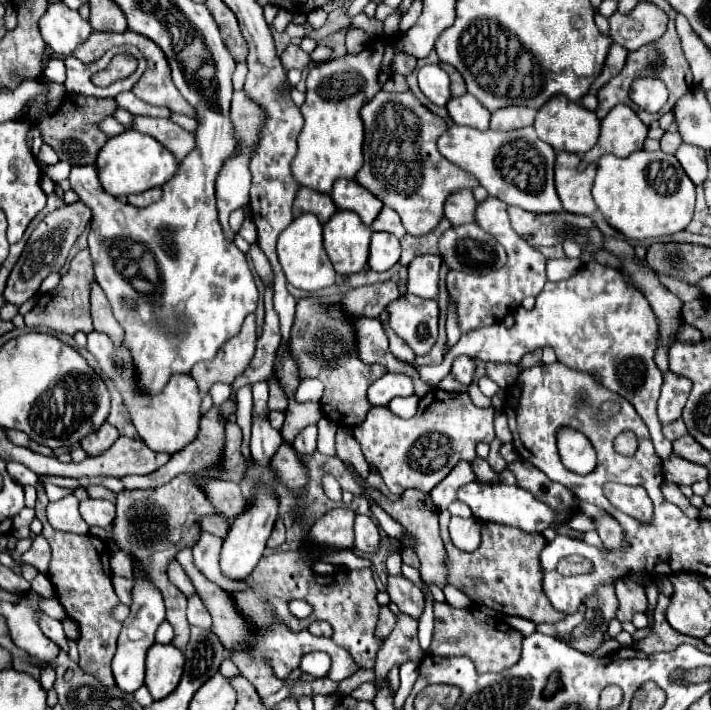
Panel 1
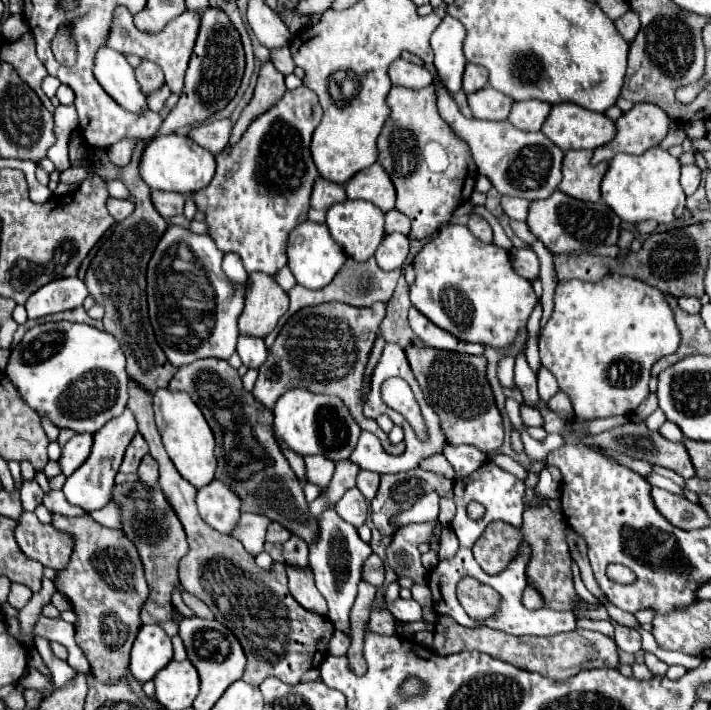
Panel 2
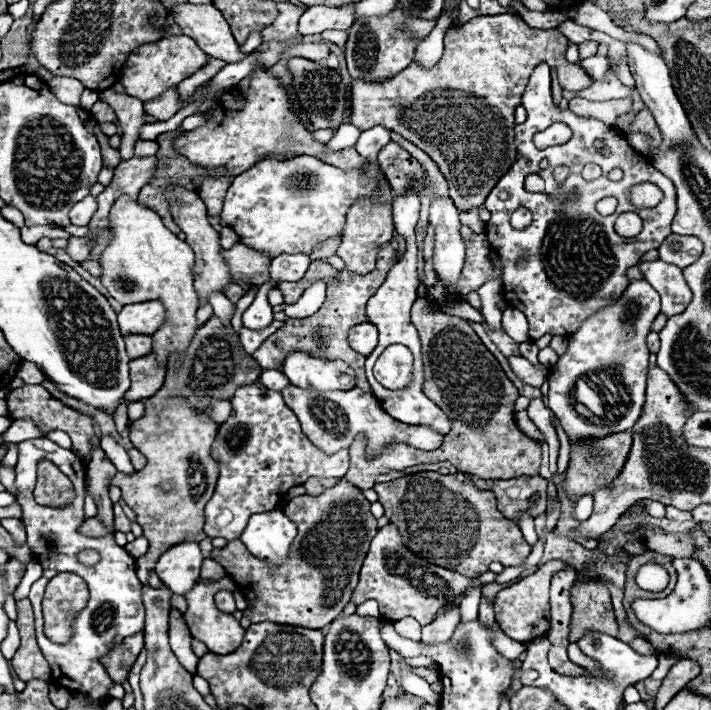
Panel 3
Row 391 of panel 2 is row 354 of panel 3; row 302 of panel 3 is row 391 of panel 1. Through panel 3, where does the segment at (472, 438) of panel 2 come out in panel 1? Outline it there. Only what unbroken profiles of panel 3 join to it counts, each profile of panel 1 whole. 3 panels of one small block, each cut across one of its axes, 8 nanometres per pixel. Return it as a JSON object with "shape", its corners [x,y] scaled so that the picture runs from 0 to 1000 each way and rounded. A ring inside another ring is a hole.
{"shape":[[[506,448],[501,454],[501,465],[504,465],[504,496],[506,496],[506,507],[512,507],[515,513],[537,513],[543,515],[546,524],[565,524],[574,527],[582,535],[582,555],[588,561],[594,561],[596,555],[602,555],[610,544],[599,541],[591,535],[588,518],[582,513],[565,510],[560,507],[549,490],[546,490],[546,473],[543,465],[537,459],[534,451],[520,451],[520,448]]]}

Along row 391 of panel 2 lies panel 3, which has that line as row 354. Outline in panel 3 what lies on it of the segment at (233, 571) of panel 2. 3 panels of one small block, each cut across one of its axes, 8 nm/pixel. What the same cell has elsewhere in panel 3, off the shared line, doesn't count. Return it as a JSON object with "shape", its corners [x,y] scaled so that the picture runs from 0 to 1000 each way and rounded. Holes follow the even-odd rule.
{"shape":[[[180,470],[174,473],[174,479],[177,479],[177,496],[183,504],[197,504],[214,496],[214,473]]]}

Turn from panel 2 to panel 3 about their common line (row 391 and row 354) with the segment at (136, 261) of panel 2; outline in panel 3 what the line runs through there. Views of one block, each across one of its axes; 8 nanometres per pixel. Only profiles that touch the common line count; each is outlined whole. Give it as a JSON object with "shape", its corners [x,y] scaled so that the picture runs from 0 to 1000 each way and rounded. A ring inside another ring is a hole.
{"shape":[[[211,496],[211,501],[197,501],[194,507],[183,510],[183,530],[186,544],[177,552],[177,563],[191,566],[217,558],[222,546],[228,546],[233,518],[231,513],[222,513],[217,496]]]}

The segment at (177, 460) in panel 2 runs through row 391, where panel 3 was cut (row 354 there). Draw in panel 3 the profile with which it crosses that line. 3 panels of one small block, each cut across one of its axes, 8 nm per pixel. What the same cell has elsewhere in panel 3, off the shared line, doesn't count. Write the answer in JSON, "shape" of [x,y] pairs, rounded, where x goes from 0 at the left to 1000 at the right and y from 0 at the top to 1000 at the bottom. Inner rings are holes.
{"shape":[[[169,276],[158,287],[152,313],[155,313],[158,338],[138,363],[138,369],[143,375],[143,386],[138,392],[141,392],[143,403],[152,408],[152,414],[169,428],[228,423],[228,428],[233,434],[233,451],[236,454],[214,472],[214,490],[219,496],[222,507],[236,513],[236,501],[248,499],[248,496],[256,496],[264,487],[264,482],[270,479],[273,468],[276,468],[276,437],[281,434],[281,428],[278,428],[278,414],[273,408],[273,389],[270,389],[273,355],[262,341],[256,341],[248,330],[242,330],[228,315],[228,307],[219,299],[214,299],[205,290],[197,290],[183,276]]]}

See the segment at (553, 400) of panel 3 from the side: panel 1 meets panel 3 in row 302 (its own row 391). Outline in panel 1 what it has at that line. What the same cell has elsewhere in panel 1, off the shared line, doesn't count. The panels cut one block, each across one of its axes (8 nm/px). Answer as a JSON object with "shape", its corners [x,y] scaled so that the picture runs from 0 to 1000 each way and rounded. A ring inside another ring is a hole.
{"shape":[[[827,369],[796,394],[768,397],[748,437],[731,431],[723,439],[720,462],[696,454],[692,459],[653,470],[620,513],[594,515],[588,524],[595,538],[613,546],[632,525],[637,506],[647,499],[658,499],[681,510],[729,513],[737,499],[765,487],[774,487],[782,496],[785,510],[813,524],[833,527],[844,544],[880,561],[909,594],[925,642],[931,648],[942,642],[945,623],[931,611],[931,597],[925,594],[923,583],[923,563],[931,544],[931,524],[920,513],[920,493],[925,487],[925,448],[920,448],[911,423],[897,408],[886,406],[866,377]]]}

